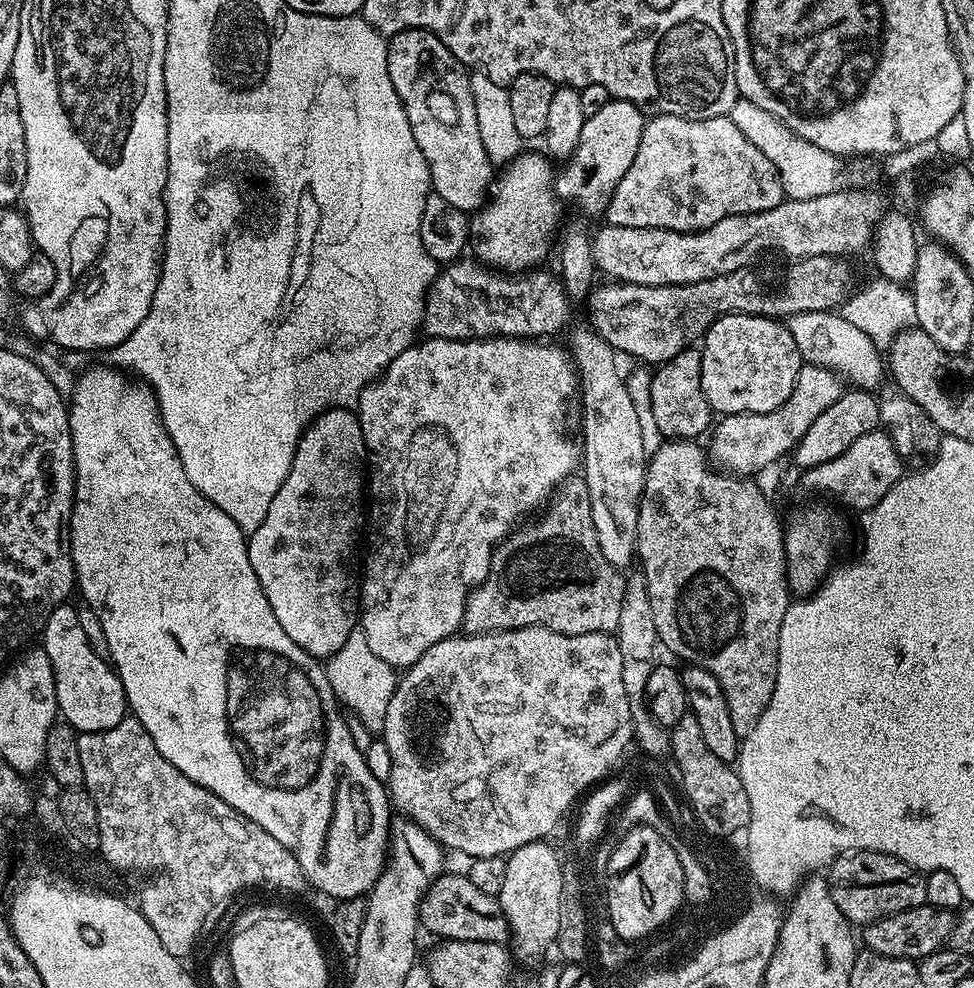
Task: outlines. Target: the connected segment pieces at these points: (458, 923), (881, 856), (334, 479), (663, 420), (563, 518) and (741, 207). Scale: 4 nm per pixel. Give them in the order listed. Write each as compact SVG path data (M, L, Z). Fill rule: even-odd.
M441 874L437 876L434 883L424 892L424 897L420 900L419 923L428 932L433 932L436 938L446 940L481 940L482 942L490 942L491 944L504 944L509 939L508 919L502 910L499 899L490 894L482 894L482 890L478 890L478 886L474 886L474 882L470 882L467 875L448 876L449 874Z
M843 852L832 861L826 872L826 879L834 902L838 902L838 910L842 910L842 914L853 926L873 924L878 918L886 918L902 910L910 910L926 901L924 876L906 862L885 852Z
M327 408L320 415L315 416L296 441L296 453L292 463L288 465L288 476L281 480L278 494L272 496L270 510L264 512L262 526L258 526L258 530L254 530L247 537L250 566L254 566L254 574L258 574L258 582L264 587L264 593L270 602L270 610L274 610L274 618L278 618L278 626L282 626L282 630L286 630L286 634L290 634L290 638L294 638L294 642L302 646L302 650L317 658L333 656L342 646L342 642L346 642L350 626L355 625L358 620L358 584L354 576L352 580L352 555L356 552L356 531L359 528L361 531L362 509L366 504L365 497L362 495L362 457L364 455L364 435L360 417L352 408Z
M689 346L674 354L665 364L651 373L650 410L654 410L654 422L661 437L673 440L696 440L707 433L714 424L714 413L702 390L701 349Z
M583 478L565 480L536 518L533 524L525 523L509 532L508 537L496 545L496 551L492 553L492 569L488 571L487 578L468 593L463 631L475 634L538 626L563 636L591 632L615 633L622 618L626 576L621 569L606 562L606 554L602 554L602 546L598 546L598 534L594 530L594 518L590 510L590 494Z
M656 114L644 125L642 142L638 142L638 154L634 154L630 170L626 170L622 182L618 182L606 201L606 220L614 226L701 232L727 216L749 216L752 212L774 210L785 198L784 183L774 162L734 126L731 115L687 120L681 116Z

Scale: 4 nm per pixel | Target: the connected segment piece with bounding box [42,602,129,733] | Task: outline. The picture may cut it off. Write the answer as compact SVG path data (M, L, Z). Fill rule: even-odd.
M68 602L59 604L50 614L42 633L42 647L53 667L58 712L63 723L76 729L77 733L110 730L110 726L118 726L118 722L122 722L126 718L126 713L129 711L128 699L113 665L105 657L94 654L94 646L90 646L86 633L82 631L82 622L78 622L76 608L70 605L71 603Z

